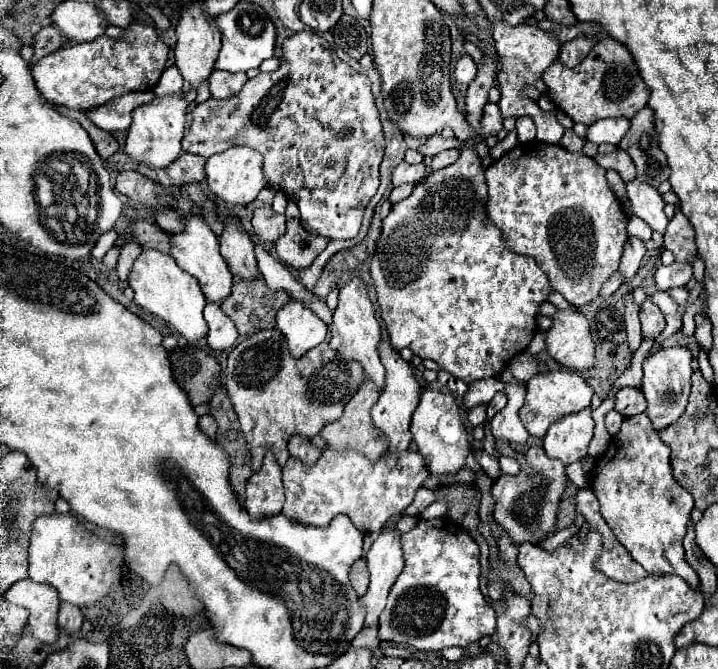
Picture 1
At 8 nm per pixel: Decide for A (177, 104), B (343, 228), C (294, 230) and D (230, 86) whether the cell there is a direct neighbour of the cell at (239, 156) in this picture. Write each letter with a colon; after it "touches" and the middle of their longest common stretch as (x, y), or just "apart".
A: apart
B: touches (248, 147)
C: apart
D: apart

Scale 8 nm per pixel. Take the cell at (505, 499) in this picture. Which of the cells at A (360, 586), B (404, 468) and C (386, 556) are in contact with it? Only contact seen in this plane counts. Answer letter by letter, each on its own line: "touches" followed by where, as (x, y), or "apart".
A: apart
B: apart
C: apart

